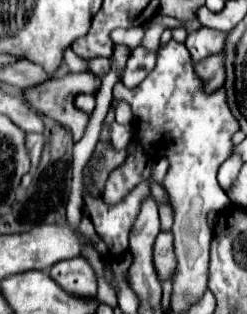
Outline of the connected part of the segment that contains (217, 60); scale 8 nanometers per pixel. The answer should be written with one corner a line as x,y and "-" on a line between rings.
217,52
217,54
211,54
205,60
195,64
195,72
205,82
207,92
213,92
213,90
217,90
225,84
225,64
223,64
223,60
225,60
225,54

